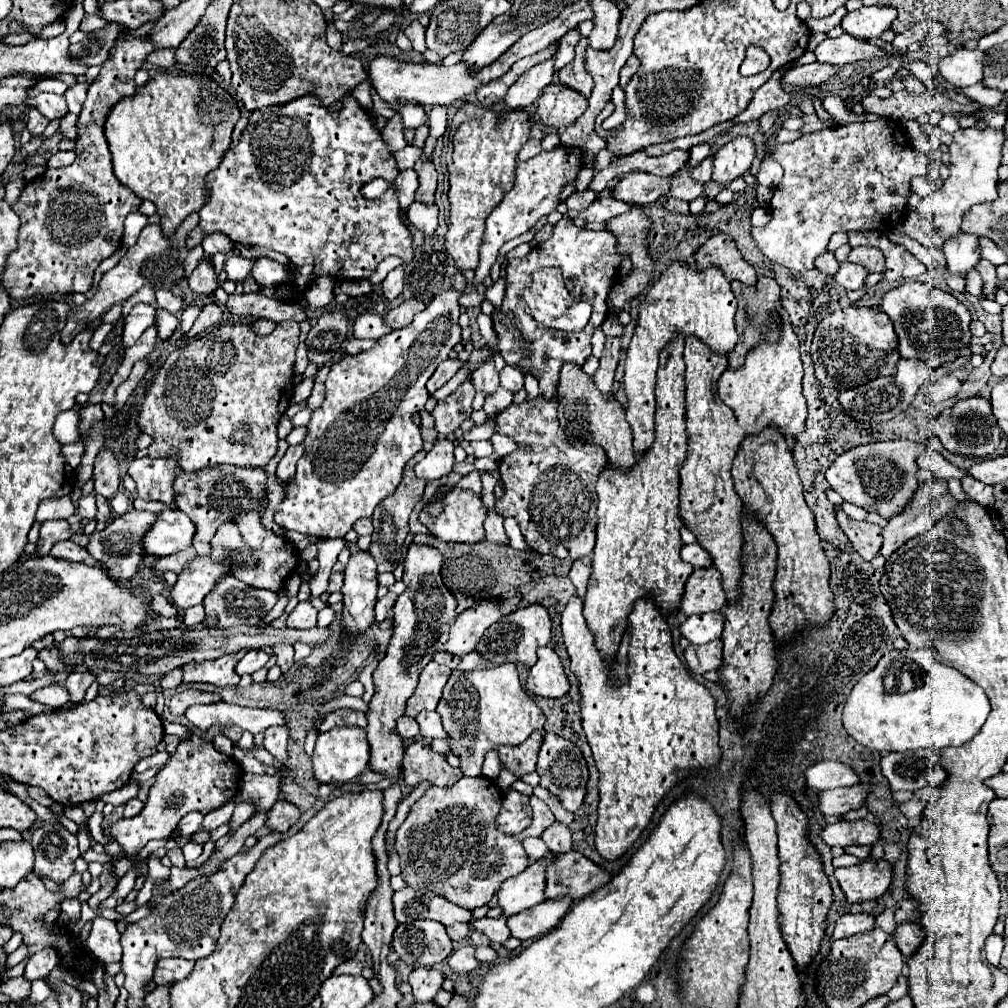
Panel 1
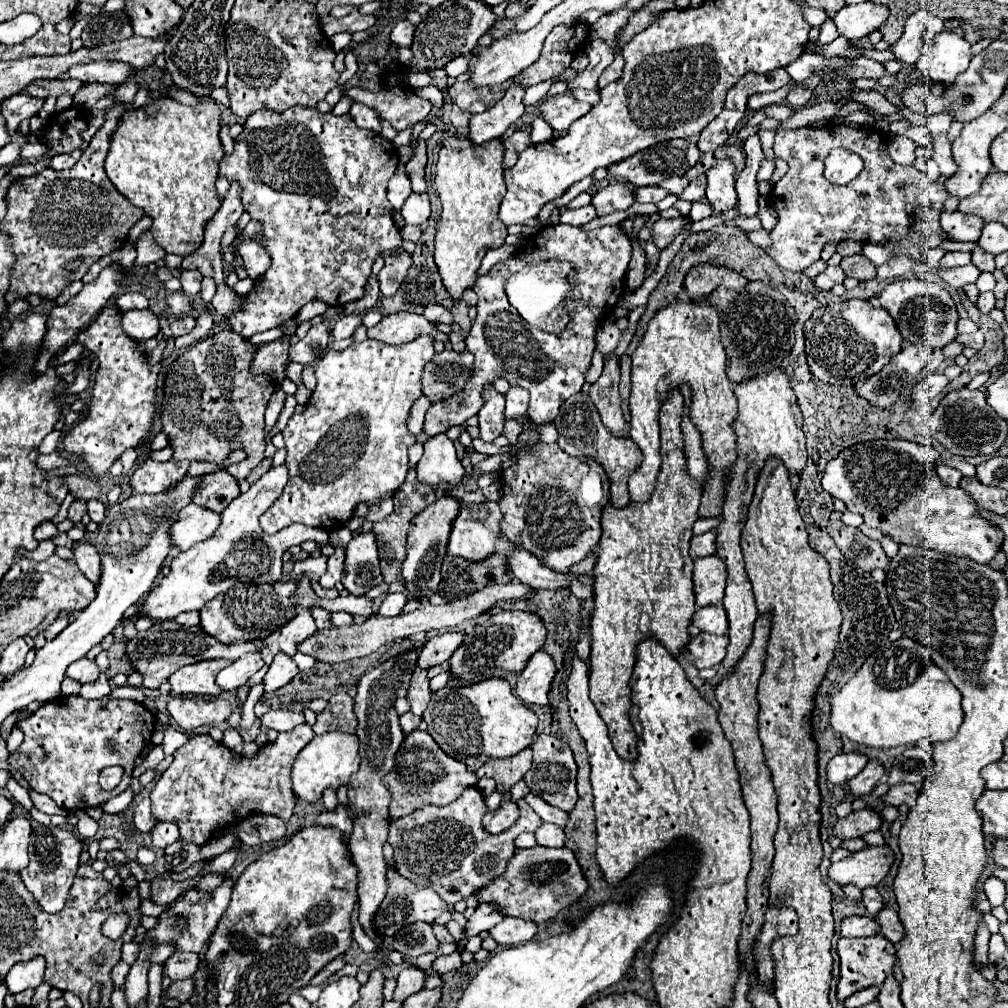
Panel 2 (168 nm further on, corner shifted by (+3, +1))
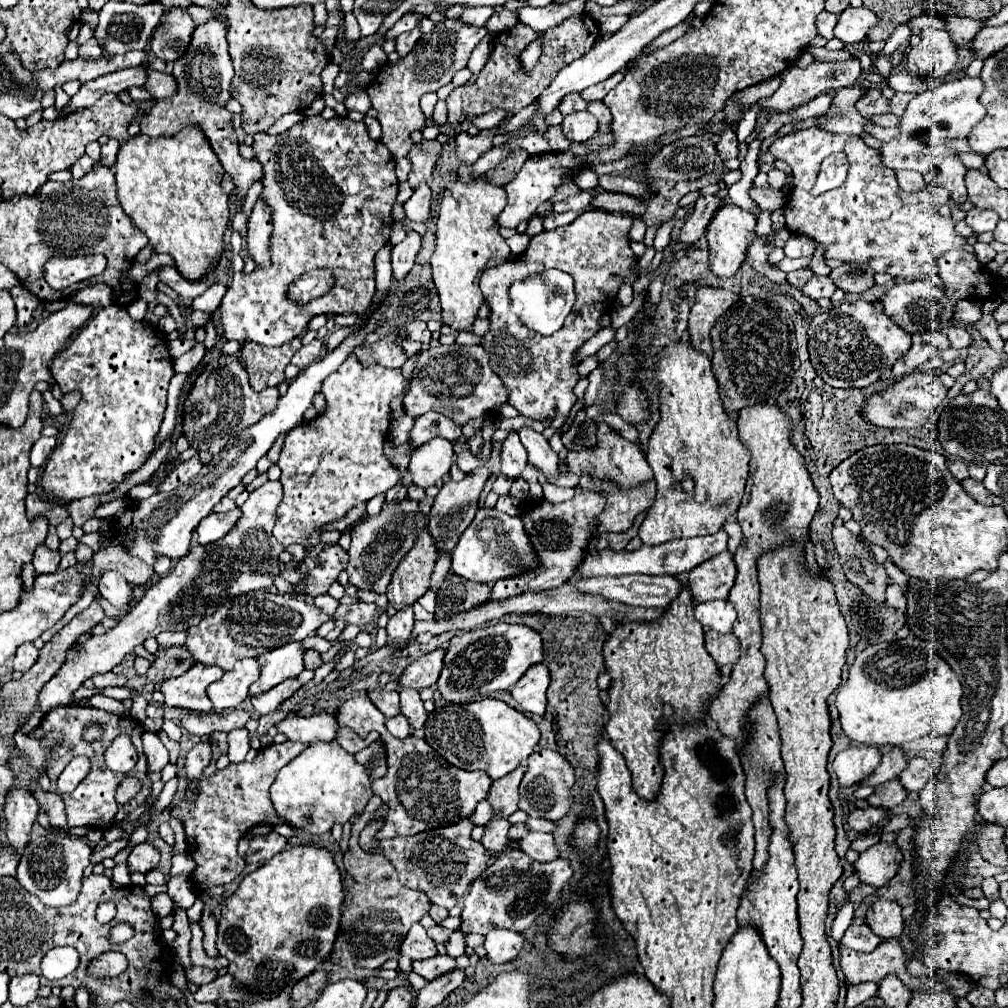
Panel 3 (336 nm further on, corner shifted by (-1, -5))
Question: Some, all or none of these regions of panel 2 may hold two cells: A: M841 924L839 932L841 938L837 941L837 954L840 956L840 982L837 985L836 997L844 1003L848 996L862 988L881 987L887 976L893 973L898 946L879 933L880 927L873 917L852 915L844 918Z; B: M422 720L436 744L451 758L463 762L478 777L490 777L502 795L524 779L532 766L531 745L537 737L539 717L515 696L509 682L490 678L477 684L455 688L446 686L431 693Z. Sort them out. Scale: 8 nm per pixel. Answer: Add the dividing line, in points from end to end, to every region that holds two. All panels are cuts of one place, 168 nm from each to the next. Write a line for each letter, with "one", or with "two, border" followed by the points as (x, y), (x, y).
A: two, border (879, 933), (869, 936), (841, 937)
B: two, border (530, 747), (521, 749), (509, 757), (490, 758), (474, 772)

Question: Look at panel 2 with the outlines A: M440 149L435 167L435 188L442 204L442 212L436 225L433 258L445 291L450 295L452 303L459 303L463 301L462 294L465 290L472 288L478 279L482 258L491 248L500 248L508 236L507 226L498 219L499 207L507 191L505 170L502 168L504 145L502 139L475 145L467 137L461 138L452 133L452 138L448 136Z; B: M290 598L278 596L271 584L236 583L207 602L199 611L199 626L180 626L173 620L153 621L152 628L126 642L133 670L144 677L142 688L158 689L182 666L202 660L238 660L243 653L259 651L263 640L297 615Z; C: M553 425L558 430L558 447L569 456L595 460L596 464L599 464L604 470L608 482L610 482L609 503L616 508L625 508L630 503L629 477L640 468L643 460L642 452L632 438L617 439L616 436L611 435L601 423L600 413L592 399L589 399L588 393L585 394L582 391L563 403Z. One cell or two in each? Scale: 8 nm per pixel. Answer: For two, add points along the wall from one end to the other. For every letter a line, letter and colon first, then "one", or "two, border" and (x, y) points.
A: one
B: two, border (199, 625), (202, 630), (222, 643), (248, 642), (255, 639), (262, 641)
C: one

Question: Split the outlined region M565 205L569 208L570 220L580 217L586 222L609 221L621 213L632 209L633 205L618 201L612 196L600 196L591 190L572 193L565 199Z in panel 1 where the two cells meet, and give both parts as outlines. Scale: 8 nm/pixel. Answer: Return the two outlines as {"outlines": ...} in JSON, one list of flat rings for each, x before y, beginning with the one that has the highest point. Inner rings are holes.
{"outlines":[[[591,190,572,193,569,198,565,199,565,205,567,205,569,210,582,211,582,209,587,209,587,206,591,205,596,196,597,194]],[[597,195,591,205,587,206,587,209,582,209,582,211,569,210,568,216,570,220,575,219,575,217,580,217,586,222,606,222,612,217,626,213,632,207,633,205,624,203,624,201,618,201,618,199,612,198,612,196,605,197]]]}

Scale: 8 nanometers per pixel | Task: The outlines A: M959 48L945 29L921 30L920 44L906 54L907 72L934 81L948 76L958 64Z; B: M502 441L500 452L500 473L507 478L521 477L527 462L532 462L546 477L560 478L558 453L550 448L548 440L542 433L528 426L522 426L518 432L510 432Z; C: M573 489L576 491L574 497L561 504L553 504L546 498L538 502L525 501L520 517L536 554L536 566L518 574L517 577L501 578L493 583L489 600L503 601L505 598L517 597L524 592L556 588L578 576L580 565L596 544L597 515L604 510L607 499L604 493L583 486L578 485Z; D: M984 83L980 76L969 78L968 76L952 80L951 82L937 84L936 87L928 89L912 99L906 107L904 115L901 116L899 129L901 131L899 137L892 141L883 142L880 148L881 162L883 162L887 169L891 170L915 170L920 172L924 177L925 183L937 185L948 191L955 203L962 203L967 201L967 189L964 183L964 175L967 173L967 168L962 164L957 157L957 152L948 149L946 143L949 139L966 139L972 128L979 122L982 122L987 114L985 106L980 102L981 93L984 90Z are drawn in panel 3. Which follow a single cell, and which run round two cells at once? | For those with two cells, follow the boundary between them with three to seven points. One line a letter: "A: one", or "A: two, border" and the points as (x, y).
A: one
B: two, border (517, 432), (523, 446), (528, 460)
C: one
D: one

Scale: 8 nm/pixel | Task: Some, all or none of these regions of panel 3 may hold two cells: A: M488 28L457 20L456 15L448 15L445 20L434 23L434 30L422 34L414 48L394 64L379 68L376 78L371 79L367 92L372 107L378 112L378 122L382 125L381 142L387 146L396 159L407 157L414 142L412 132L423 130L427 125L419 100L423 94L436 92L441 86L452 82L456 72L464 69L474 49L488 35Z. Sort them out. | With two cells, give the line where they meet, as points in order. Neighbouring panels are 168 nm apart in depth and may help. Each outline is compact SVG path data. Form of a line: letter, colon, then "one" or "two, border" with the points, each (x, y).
A: one

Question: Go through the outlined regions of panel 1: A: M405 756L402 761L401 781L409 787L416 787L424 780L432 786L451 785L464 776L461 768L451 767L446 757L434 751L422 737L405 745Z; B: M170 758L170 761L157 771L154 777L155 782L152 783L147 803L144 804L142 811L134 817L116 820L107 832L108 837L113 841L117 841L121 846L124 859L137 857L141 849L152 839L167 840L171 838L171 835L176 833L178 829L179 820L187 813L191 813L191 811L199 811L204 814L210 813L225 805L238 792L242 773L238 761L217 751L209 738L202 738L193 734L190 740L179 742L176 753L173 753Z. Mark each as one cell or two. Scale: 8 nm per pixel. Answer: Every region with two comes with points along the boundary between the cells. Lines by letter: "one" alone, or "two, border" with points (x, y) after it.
A: one
B: one

